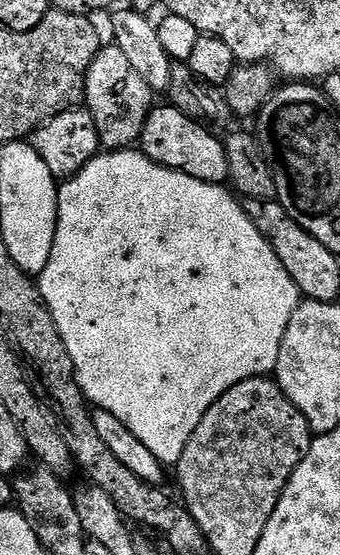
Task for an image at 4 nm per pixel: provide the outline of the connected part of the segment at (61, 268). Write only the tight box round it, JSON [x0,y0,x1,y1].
[36,149,300,465]

